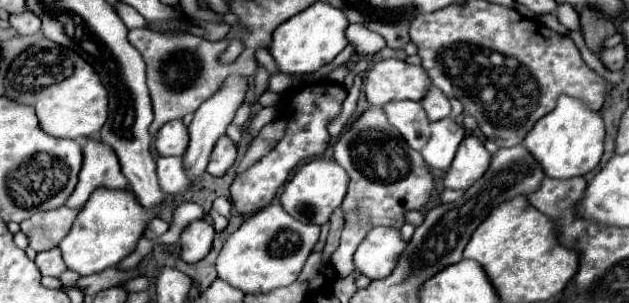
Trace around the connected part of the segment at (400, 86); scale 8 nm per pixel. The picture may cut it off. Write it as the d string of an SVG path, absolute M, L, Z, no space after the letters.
M397 58L375 62L365 72L365 96L371 106L383 106L391 100L419 102L429 86L429 76L421 66L411 66Z

